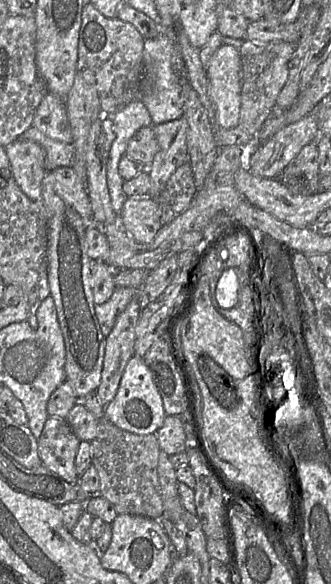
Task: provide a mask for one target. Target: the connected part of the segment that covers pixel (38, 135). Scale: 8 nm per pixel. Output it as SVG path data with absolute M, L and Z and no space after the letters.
M30 127L19 137L39 144L45 153L45 168L47 171L58 167L70 167L74 159L74 147L70 143L63 143L51 139L34 127Z

